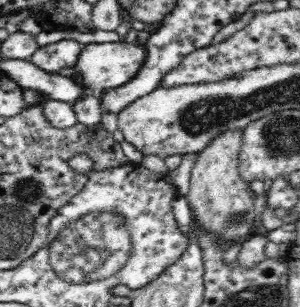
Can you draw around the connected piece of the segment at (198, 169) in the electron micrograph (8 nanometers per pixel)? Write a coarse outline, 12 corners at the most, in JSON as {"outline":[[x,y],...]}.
{"outline":[[241,129],[196,153],[187,194],[194,221],[223,242],[256,218],[240,175]]}

